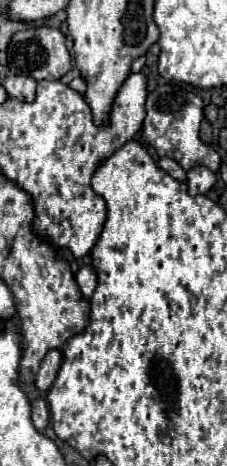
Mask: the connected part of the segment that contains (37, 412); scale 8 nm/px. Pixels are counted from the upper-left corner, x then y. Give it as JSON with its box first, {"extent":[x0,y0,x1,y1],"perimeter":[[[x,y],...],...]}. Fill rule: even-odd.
{"extent":[31,398,49,430],"perimeter":[[[37,398],[31,402],[31,418],[33,418],[33,424],[37,430],[43,430],[49,422],[49,408],[47,408],[47,402],[45,398]]]}

